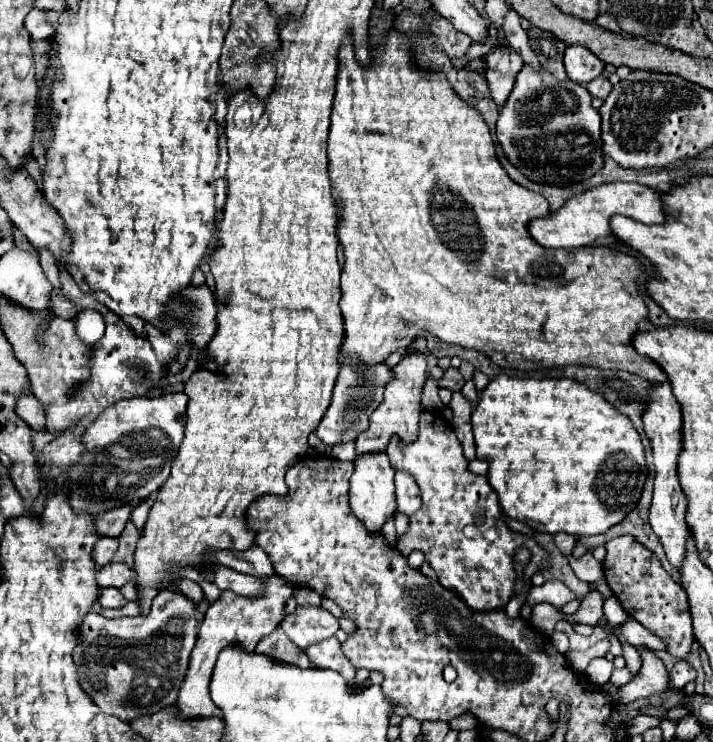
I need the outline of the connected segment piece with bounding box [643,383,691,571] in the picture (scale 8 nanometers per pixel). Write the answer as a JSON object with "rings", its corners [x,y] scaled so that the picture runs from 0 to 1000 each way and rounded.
{"rings":[[[938,516],[913,524],[910,546],[902,557],[902,570],[905,570],[905,584],[916,602],[916,624],[919,624],[919,662],[910,686],[910,705],[921,718],[924,729],[930,732],[938,759],[952,770],[964,745],[964,726],[969,718],[961,705],[961,683],[964,683],[961,664],[950,646],[950,621],[952,621],[952,611],[958,608],[958,562],[955,562],[952,543],[941,530]]]}

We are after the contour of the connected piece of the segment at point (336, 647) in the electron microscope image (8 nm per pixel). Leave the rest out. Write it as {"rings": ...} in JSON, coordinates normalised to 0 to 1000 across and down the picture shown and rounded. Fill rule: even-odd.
{"rings":[[[464,858],[461,864],[450,864],[445,869],[436,869],[428,880],[442,902],[467,902],[478,907],[487,920],[498,918],[498,899],[487,891],[487,885],[478,877],[478,867],[470,858]]]}

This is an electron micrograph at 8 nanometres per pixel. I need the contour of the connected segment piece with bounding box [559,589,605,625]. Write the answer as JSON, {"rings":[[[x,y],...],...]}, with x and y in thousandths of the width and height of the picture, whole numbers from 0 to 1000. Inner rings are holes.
{"rings":[[[829,794],[829,796],[820,802],[820,807],[815,810],[815,818],[812,818],[809,826],[804,826],[804,829],[787,826],[784,834],[795,834],[798,840],[812,837],[812,840],[835,842],[835,840],[846,832],[846,813],[849,813],[849,805],[846,805],[837,794]]]}

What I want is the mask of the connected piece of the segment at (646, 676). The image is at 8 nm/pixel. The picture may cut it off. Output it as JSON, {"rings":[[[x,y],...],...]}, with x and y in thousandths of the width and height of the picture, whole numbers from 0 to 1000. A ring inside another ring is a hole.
{"rings":[[[893,872],[902,896],[899,907],[879,923],[871,926],[874,947],[885,947],[896,939],[916,939],[916,937],[933,937],[938,934],[938,904],[933,902],[933,894],[919,883],[919,877],[907,872]]]}

